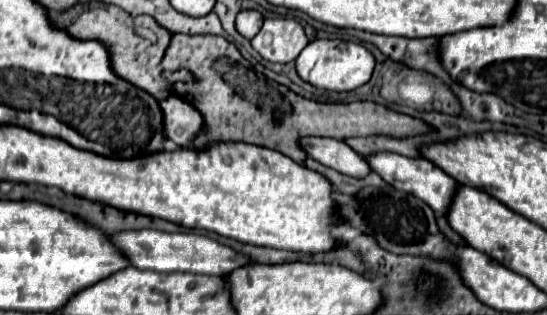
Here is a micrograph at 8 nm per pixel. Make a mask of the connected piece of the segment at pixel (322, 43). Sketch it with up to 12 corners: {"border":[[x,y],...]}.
{"border":[[312,40],[296,70],[312,86],[366,84],[374,56],[356,42]]}

